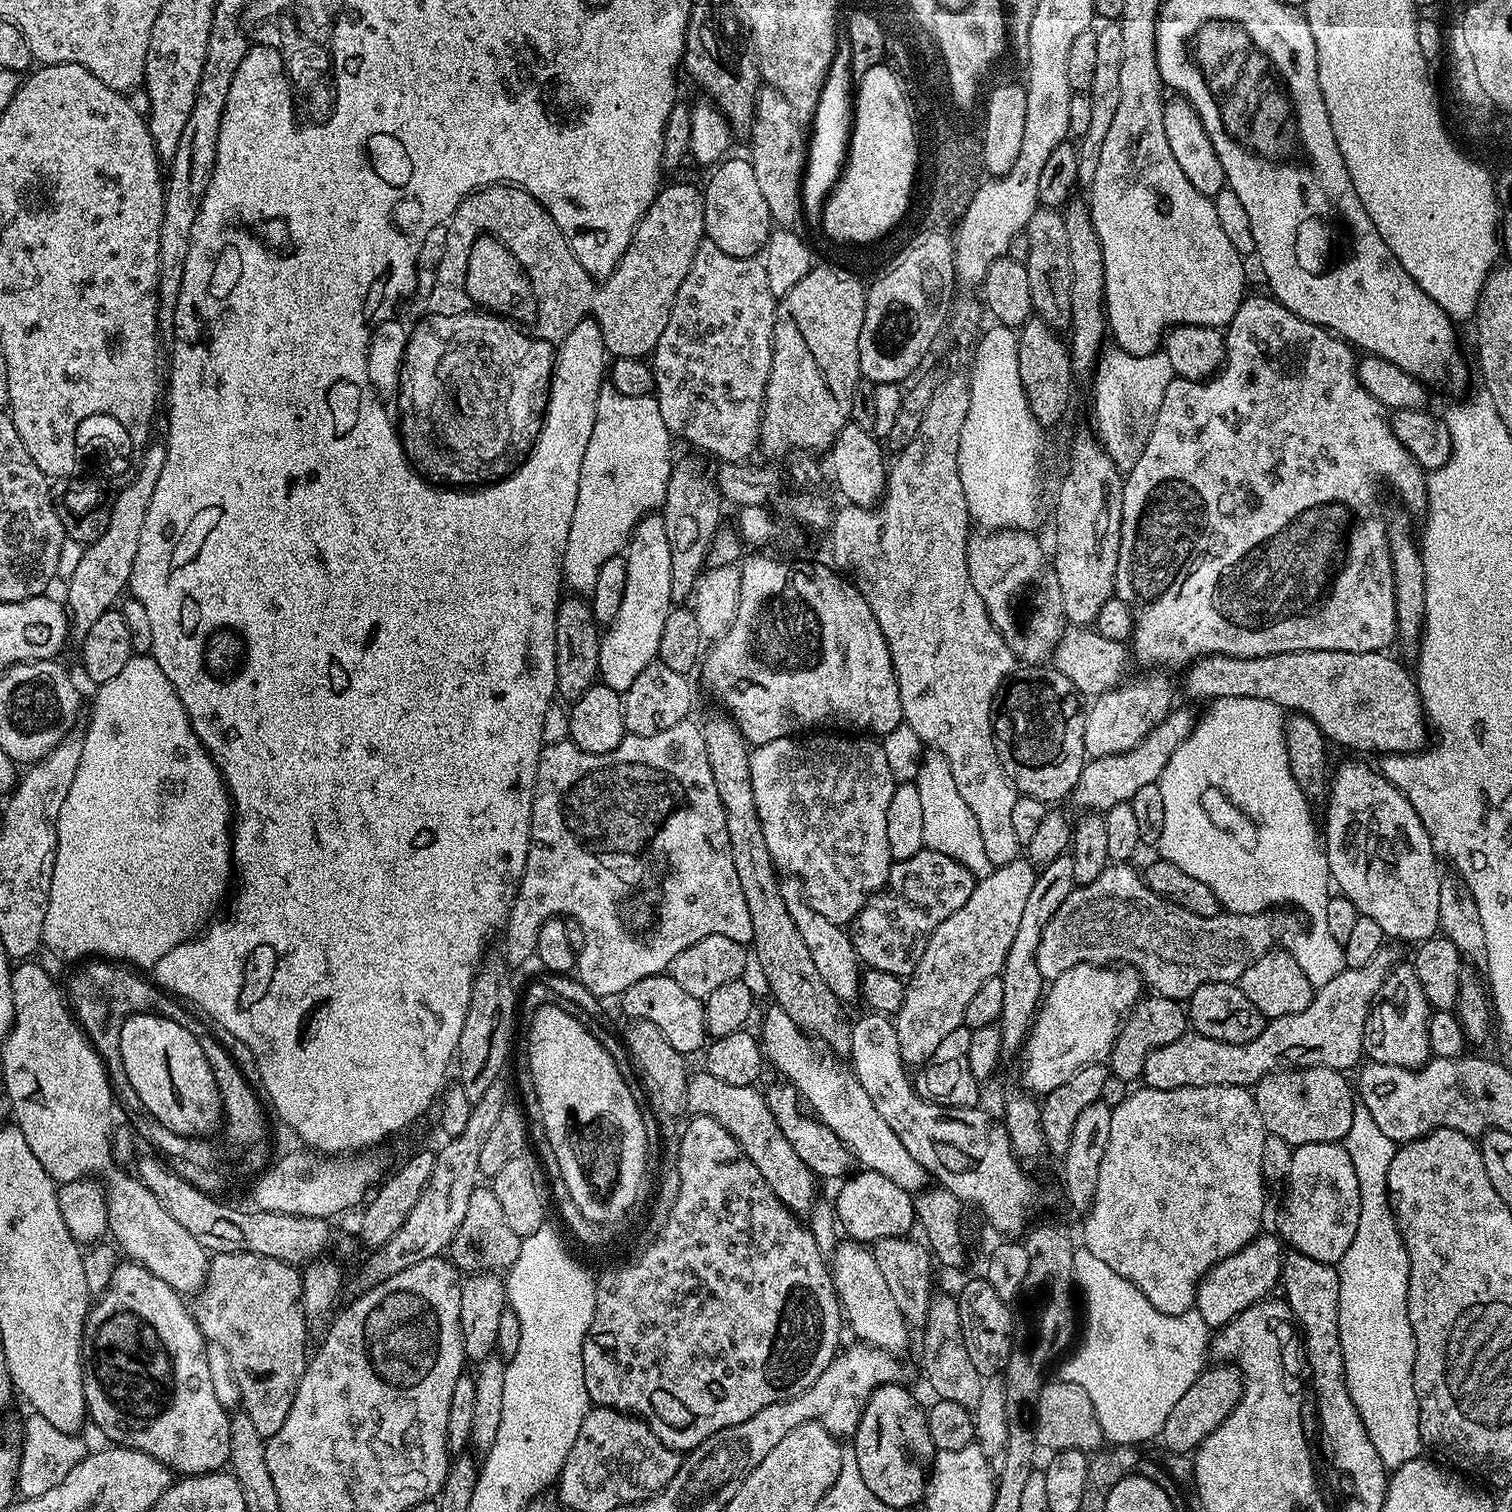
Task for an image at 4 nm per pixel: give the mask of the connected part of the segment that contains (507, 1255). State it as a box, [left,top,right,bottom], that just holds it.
[450,1186,521,1274]

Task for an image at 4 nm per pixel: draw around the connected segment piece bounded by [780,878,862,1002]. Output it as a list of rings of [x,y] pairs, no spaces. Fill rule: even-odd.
[[[784,878],[780,881],[782,898],[786,898],[786,910],[790,910],[790,918],[794,918],[794,926],[798,926],[798,934],[806,941],[806,950],[810,950],[810,958],[822,974],[826,986],[834,990],[834,994],[842,1002],[849,1002],[861,995],[861,969],[858,967],[856,951],[852,945],[849,933],[841,925],[830,922],[830,918],[822,918],[810,905],[804,895],[804,886],[796,878]]]

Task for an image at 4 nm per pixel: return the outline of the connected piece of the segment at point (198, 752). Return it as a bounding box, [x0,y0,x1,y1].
[43,654,234,970]

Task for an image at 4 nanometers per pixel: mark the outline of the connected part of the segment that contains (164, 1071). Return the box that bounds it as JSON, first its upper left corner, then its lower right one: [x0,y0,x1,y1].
[121,1011,224,1137]

